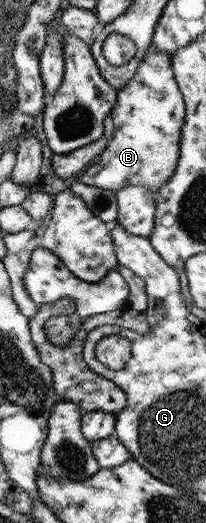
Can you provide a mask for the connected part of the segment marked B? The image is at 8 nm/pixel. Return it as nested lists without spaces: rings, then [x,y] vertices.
[[[158,50],[147,52],[138,68],[138,74],[123,88],[117,89],[117,100],[113,104],[111,116],[115,126],[113,139],[105,142],[106,147],[99,160],[87,168],[87,172],[79,178],[78,182],[116,192],[129,185],[141,185],[149,187],[151,192],[157,194],[163,183],[175,174],[181,154],[182,126],[186,120],[186,101],[178,86],[178,79],[174,75],[172,56]]]

